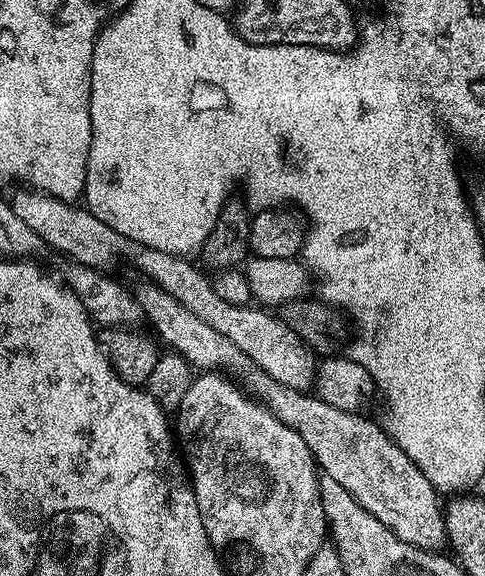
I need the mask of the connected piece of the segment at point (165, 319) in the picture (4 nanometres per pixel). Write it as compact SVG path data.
M140 282L133 294L143 310L143 319L151 322L150 330L168 343L174 354L185 357L192 368L207 373L223 373L234 377L252 396L258 398L285 425L292 427L309 445L311 456L322 474L333 477L363 509L369 509L385 529L389 529L409 545L438 552L447 543L447 520L441 506L440 492L429 485L429 477L409 461L409 457L383 430L378 422L366 419L363 413L335 409L314 394L289 389L281 381L273 381L225 333L217 333L209 324L189 313L181 301L173 301L165 289L155 283Z

